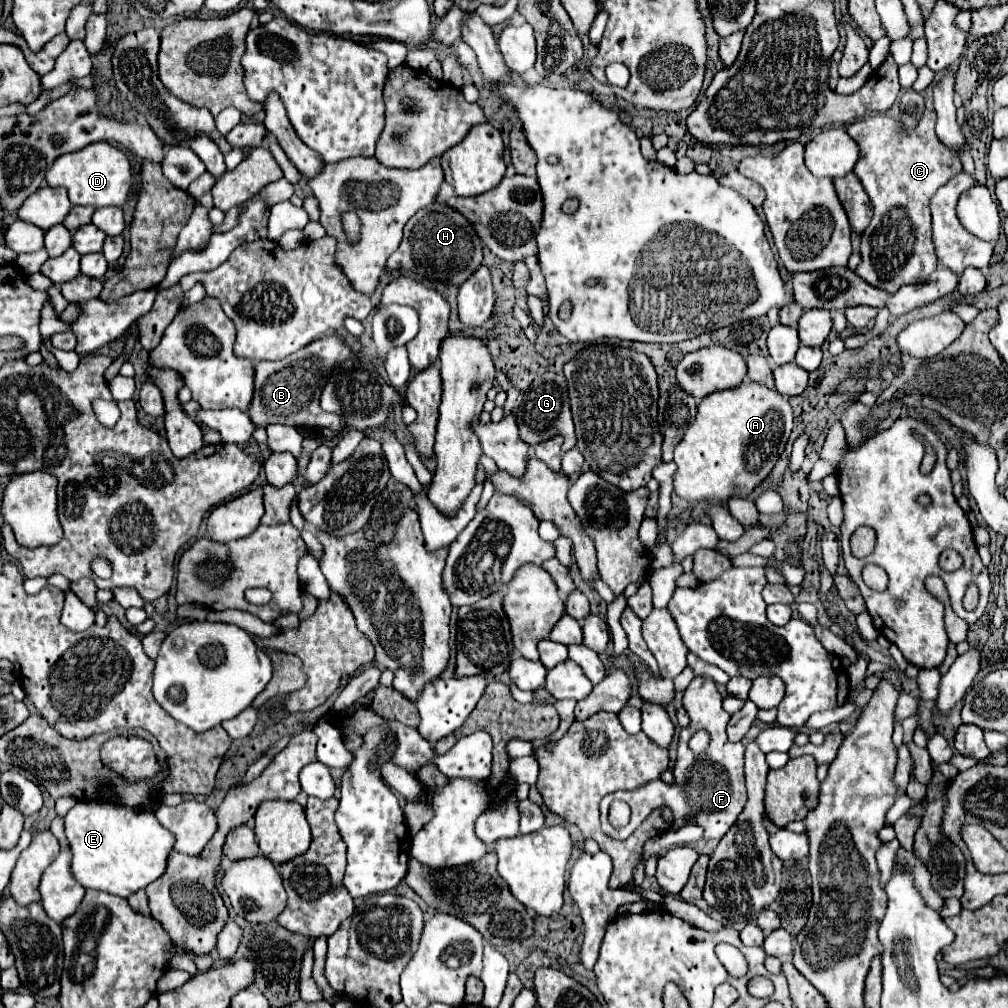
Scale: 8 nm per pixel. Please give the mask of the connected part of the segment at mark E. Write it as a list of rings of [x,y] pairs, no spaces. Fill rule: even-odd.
[[[79,801],[71,807],[65,815],[65,835],[73,855],[73,877],[85,889],[97,889],[117,897],[129,897],[159,879],[175,841],[153,813],[103,801]]]

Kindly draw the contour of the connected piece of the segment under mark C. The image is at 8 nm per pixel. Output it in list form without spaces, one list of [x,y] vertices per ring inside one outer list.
[[[925,111],[911,135],[897,135],[895,129],[897,121],[885,115],[867,117],[847,127],[861,149],[853,171],[873,203],[873,219],[861,237],[863,261],[855,273],[889,295],[901,285],[925,281],[939,267],[931,239],[929,205],[935,189],[961,171],[959,157],[951,157],[935,137],[935,111]]]

